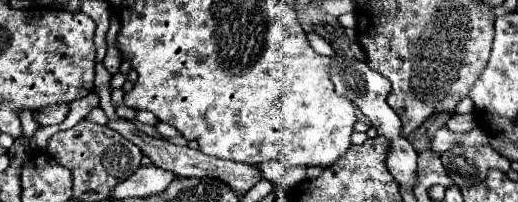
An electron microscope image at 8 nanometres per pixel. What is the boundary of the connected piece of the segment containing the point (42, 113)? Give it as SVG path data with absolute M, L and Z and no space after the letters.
M46 105L34 111L34 121L40 123L40 127L62 123L68 115L68 105Z

